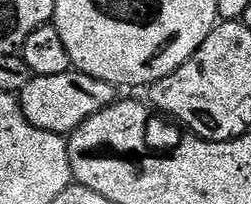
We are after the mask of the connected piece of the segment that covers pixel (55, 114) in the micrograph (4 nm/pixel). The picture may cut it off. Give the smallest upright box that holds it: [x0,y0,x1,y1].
[19,70,119,137]

